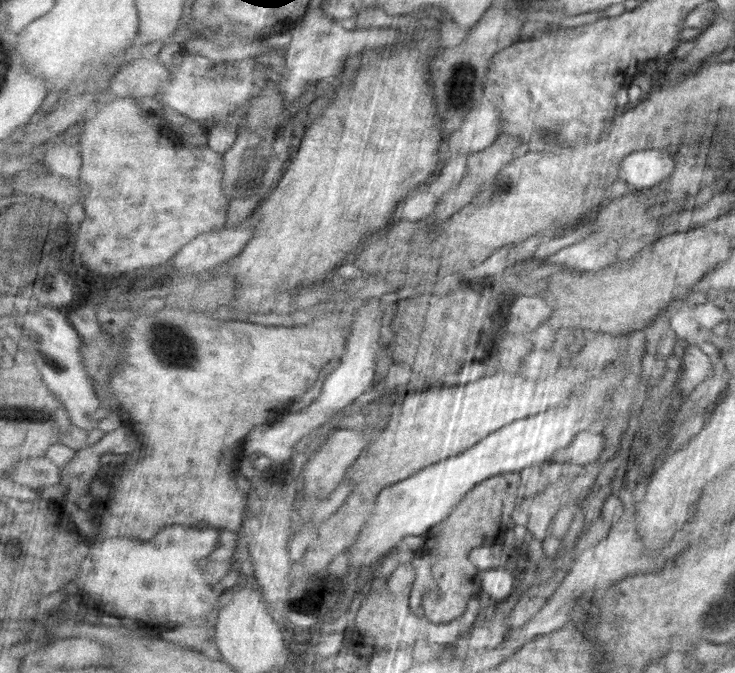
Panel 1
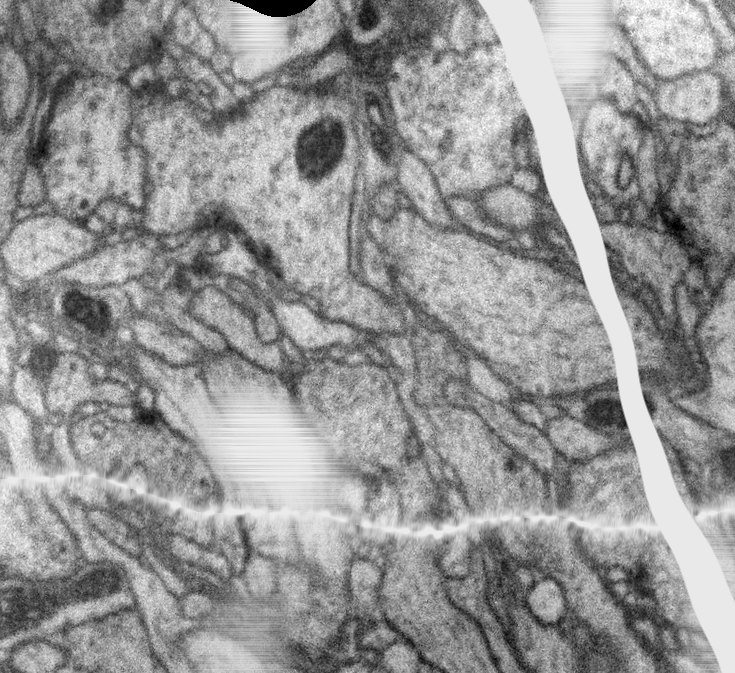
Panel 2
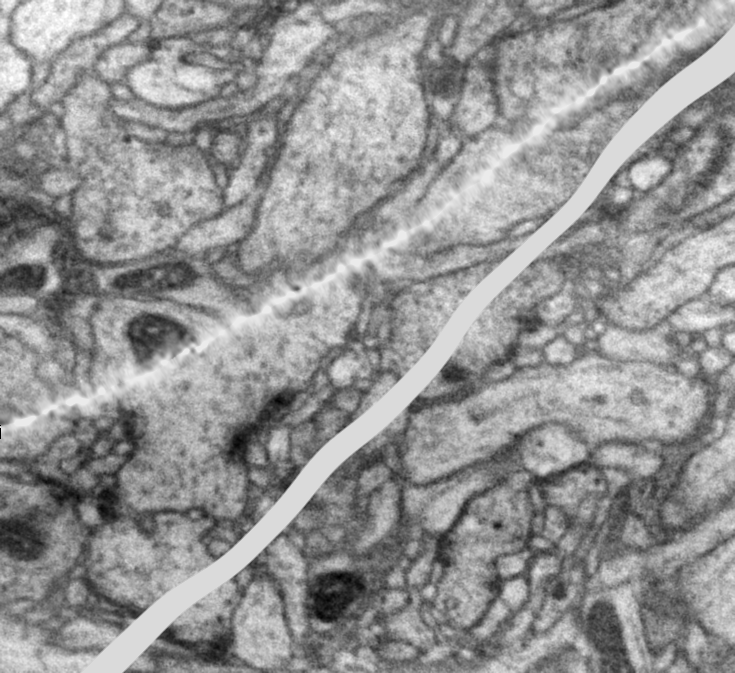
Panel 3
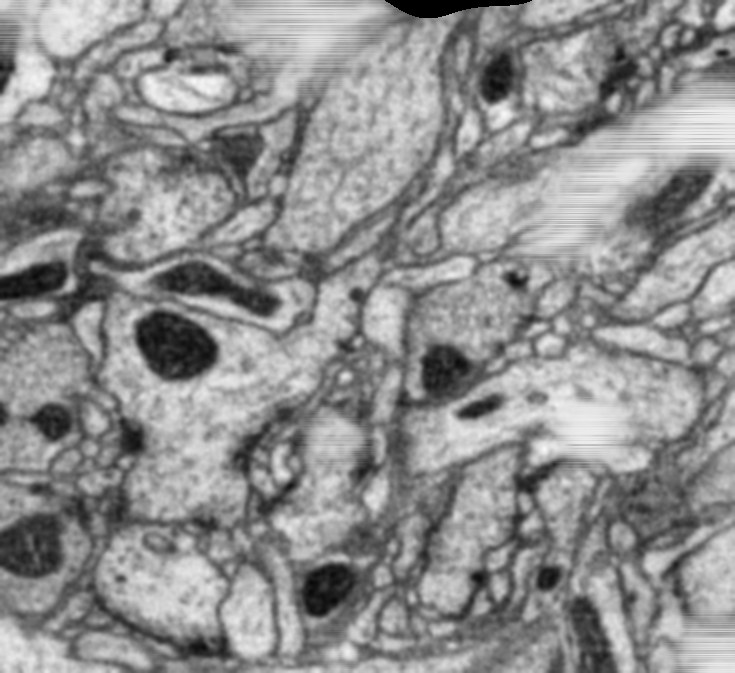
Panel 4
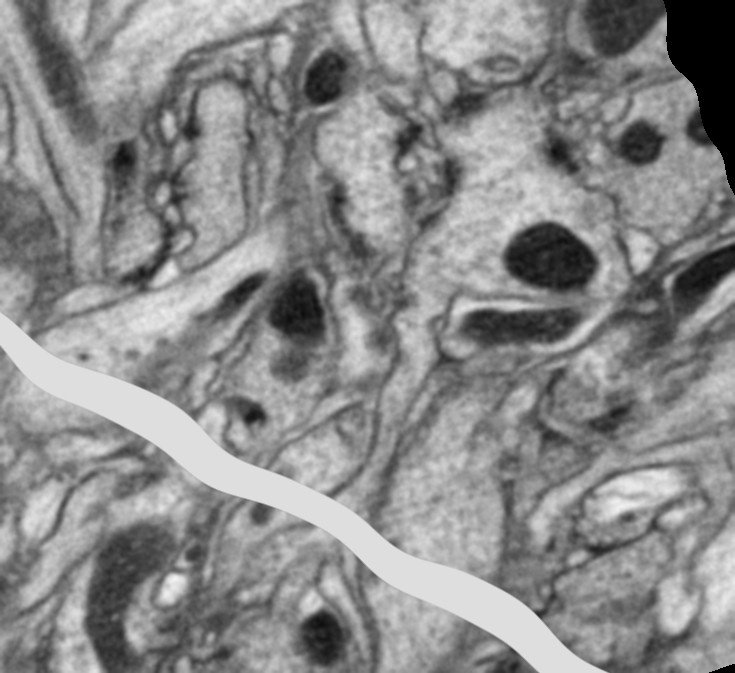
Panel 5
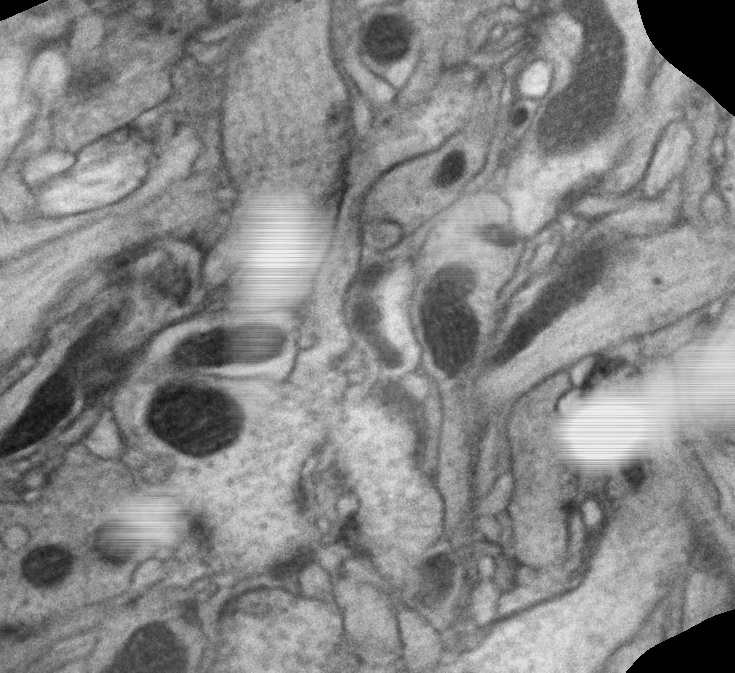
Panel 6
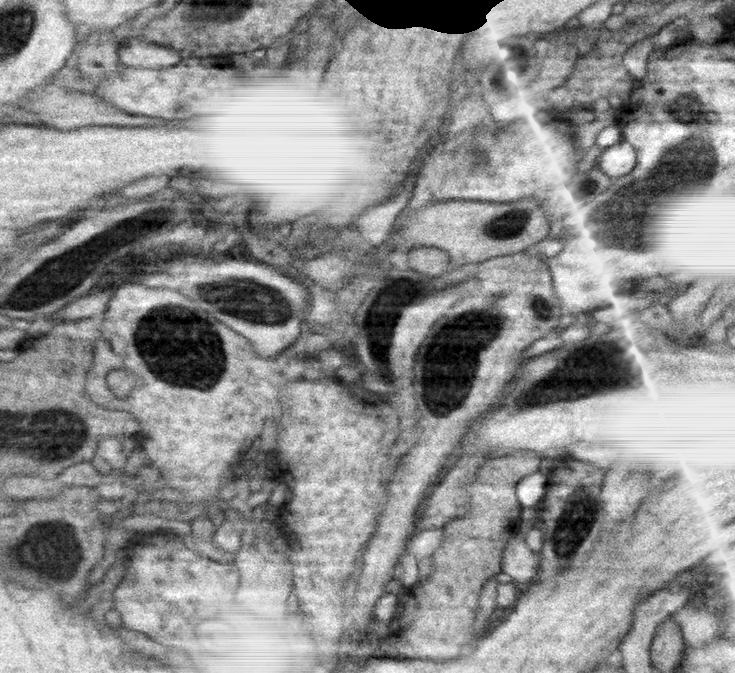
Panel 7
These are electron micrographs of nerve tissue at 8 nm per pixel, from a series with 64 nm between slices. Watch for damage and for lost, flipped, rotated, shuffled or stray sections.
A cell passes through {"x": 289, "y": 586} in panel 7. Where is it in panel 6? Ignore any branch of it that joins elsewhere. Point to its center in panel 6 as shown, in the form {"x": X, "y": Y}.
{"x": 372, "y": 619}

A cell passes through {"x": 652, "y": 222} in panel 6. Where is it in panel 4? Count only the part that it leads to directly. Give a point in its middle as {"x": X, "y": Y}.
{"x": 643, "y": 339}

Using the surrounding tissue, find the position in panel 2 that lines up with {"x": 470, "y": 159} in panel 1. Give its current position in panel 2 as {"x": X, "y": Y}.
{"x": 536, "y": 427}

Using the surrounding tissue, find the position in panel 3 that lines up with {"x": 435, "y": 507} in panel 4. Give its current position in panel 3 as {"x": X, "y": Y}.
{"x": 450, "y": 513}

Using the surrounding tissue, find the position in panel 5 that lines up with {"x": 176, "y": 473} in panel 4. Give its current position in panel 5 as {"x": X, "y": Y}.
{"x": 508, "y": 136}

